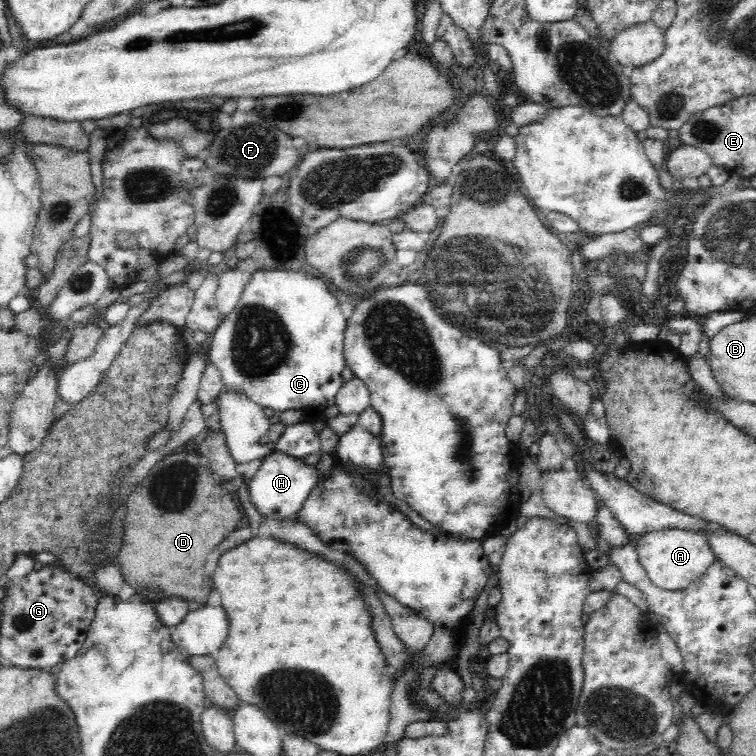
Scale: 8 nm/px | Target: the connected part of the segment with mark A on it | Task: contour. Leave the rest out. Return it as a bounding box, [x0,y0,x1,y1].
[636,529,716,590]

